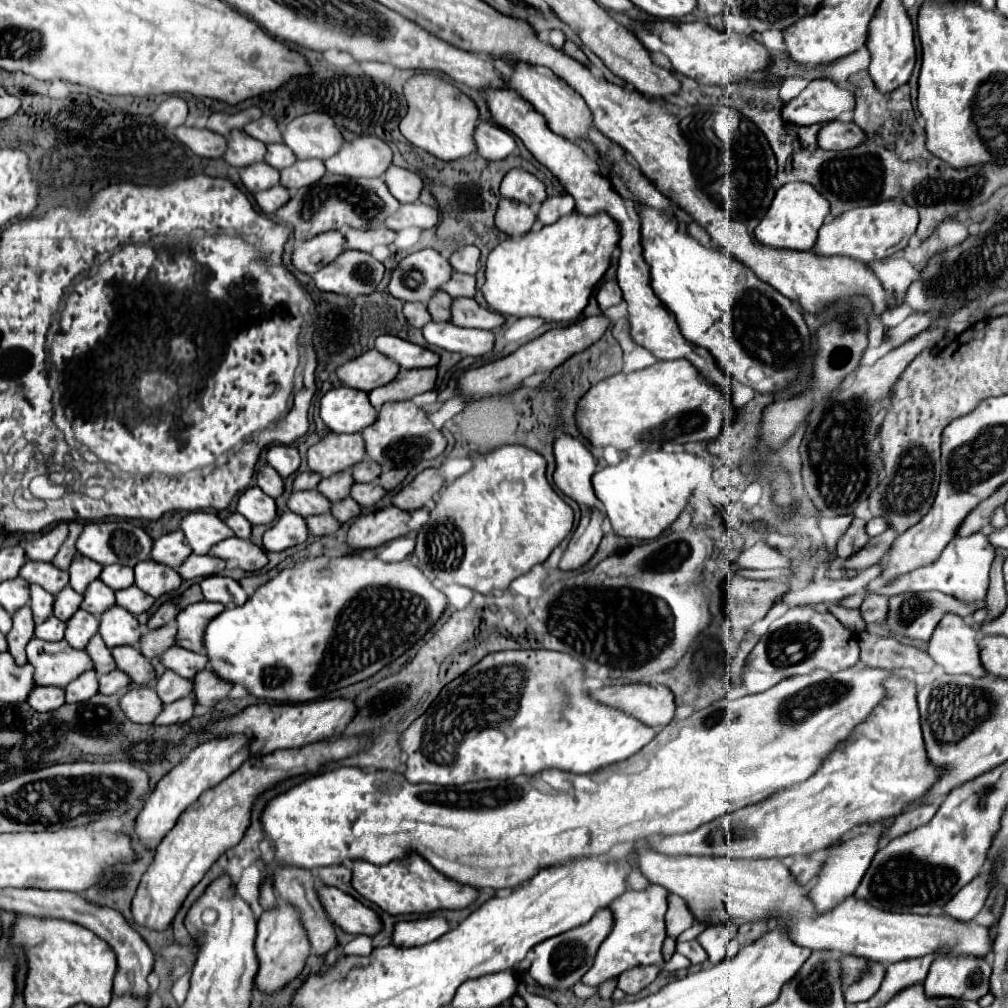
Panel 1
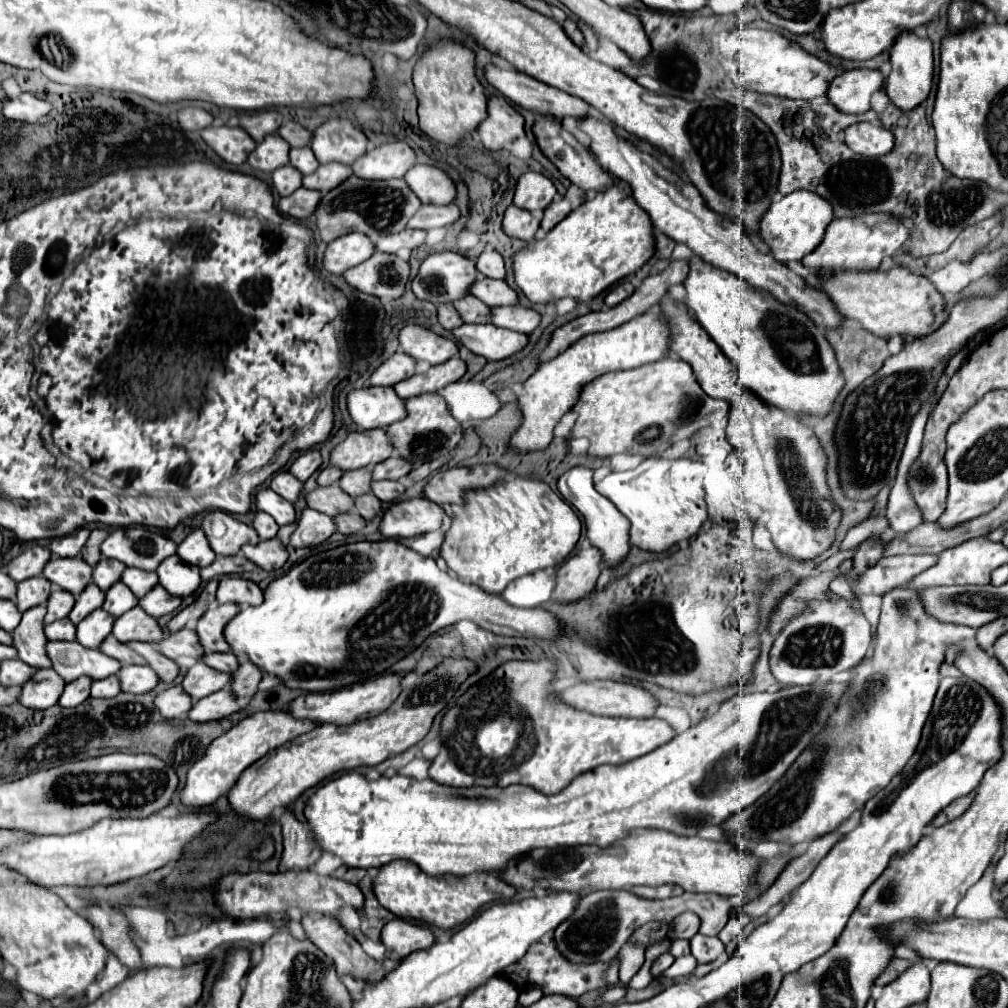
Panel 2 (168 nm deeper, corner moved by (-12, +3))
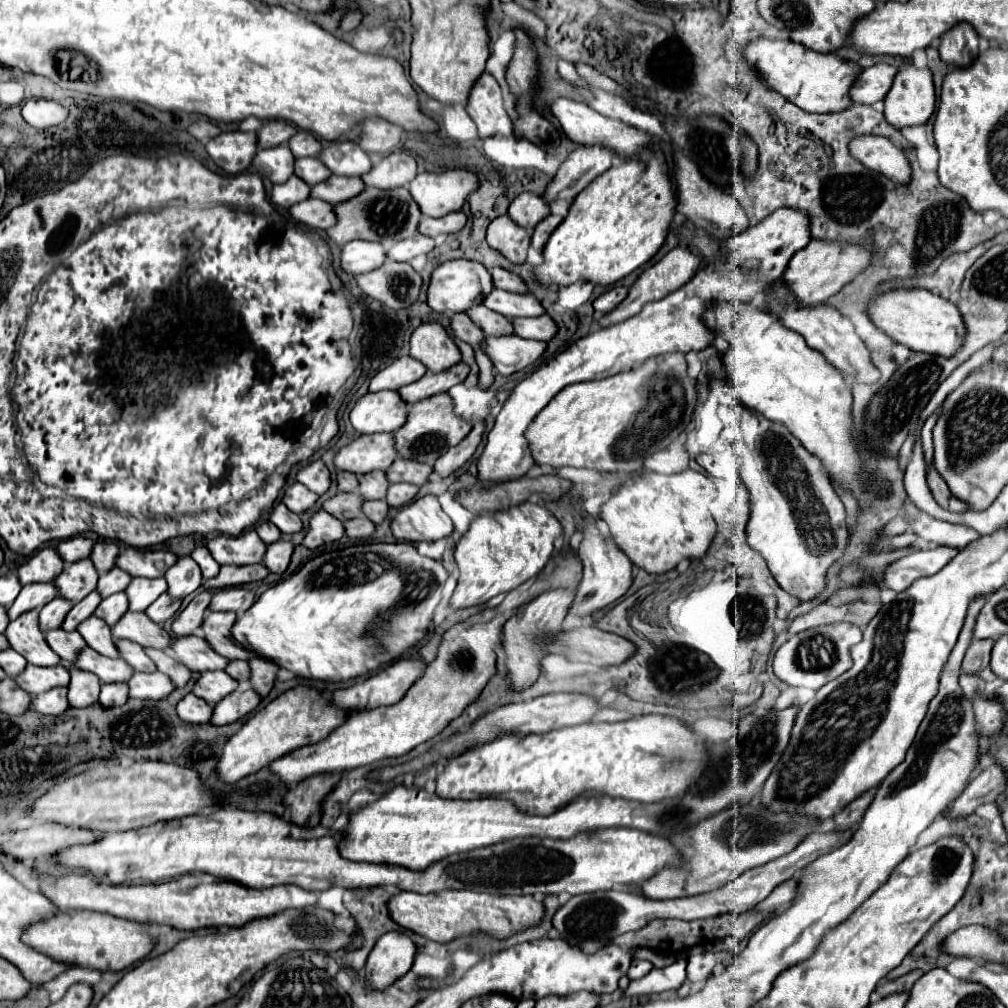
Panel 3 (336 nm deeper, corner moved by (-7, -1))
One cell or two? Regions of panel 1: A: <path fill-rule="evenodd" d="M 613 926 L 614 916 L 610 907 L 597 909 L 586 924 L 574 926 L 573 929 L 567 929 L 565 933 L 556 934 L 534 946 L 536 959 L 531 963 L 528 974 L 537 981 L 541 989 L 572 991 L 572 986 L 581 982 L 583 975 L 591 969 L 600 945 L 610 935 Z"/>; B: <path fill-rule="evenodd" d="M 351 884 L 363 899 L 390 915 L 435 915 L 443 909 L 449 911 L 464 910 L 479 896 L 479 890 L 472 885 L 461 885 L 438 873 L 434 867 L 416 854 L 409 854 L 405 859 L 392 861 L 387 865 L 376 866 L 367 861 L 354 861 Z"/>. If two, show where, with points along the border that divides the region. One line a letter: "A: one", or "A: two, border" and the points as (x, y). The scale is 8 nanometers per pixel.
A: one
B: one

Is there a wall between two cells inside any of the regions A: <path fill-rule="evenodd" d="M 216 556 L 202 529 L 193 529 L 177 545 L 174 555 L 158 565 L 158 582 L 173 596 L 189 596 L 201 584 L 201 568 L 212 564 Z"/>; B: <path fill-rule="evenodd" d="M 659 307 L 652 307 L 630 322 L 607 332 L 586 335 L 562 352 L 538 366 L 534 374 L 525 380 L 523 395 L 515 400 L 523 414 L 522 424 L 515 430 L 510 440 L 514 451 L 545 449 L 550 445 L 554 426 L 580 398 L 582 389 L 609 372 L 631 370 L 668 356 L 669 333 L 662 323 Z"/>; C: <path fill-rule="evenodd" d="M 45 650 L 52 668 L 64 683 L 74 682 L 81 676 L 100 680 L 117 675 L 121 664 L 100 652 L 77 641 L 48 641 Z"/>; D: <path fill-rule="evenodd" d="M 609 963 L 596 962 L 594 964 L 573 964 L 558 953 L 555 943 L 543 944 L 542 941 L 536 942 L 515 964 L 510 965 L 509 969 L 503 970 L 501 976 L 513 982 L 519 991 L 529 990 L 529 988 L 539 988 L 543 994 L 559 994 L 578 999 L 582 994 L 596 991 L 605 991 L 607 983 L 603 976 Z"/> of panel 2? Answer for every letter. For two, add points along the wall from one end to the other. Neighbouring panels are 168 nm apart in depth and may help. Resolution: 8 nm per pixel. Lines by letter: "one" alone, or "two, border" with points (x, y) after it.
A: two, border (174, 553), (187, 563), (197, 565), (200, 569)
B: one
C: one
D: one

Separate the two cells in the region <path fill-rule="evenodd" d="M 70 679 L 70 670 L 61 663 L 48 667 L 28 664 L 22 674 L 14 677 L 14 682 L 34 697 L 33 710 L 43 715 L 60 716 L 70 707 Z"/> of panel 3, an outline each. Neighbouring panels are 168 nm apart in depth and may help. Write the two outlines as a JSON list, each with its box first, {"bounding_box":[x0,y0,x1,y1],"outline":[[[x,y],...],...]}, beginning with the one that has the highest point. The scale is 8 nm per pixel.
[{"bounding_box":[14,663,70,697],"outline":[[[61,663],[48,667],[28,664],[22,674],[14,677],[14,682],[35,697],[53,688],[68,687],[70,679],[70,670],[65,669]]]},{"bounding_box":[32,687,69,716],"outline":[[[58,687],[42,692],[32,701],[32,709],[43,715],[60,716],[69,707],[68,687]]]}]

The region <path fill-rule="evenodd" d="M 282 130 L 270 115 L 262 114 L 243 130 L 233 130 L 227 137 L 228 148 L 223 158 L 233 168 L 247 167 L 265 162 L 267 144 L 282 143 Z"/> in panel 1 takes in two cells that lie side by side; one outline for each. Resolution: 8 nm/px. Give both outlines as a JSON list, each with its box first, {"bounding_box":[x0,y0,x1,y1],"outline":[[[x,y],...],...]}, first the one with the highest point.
[{"bounding_box":[243,114,283,144],"outline":[[[262,114],[258,120],[246,124],[243,130],[264,144],[283,142],[282,130],[270,115]]]},{"bounding_box":[223,130,267,168],"outline":[[[233,130],[227,137],[228,148],[223,158],[233,168],[247,167],[255,163],[265,162],[267,144],[259,139],[254,139],[244,130]]]}]

